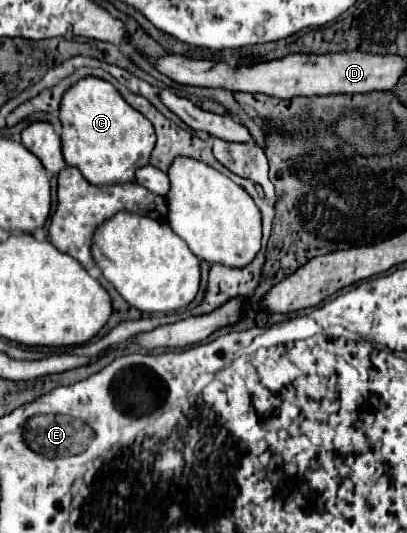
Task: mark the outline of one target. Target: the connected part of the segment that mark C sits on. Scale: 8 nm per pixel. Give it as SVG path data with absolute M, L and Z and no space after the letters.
M87 76L69 86L61 98L59 120L63 126L63 158L69 166L81 170L91 184L131 182L135 170L149 164L155 134L151 122L137 114L109 82Z

